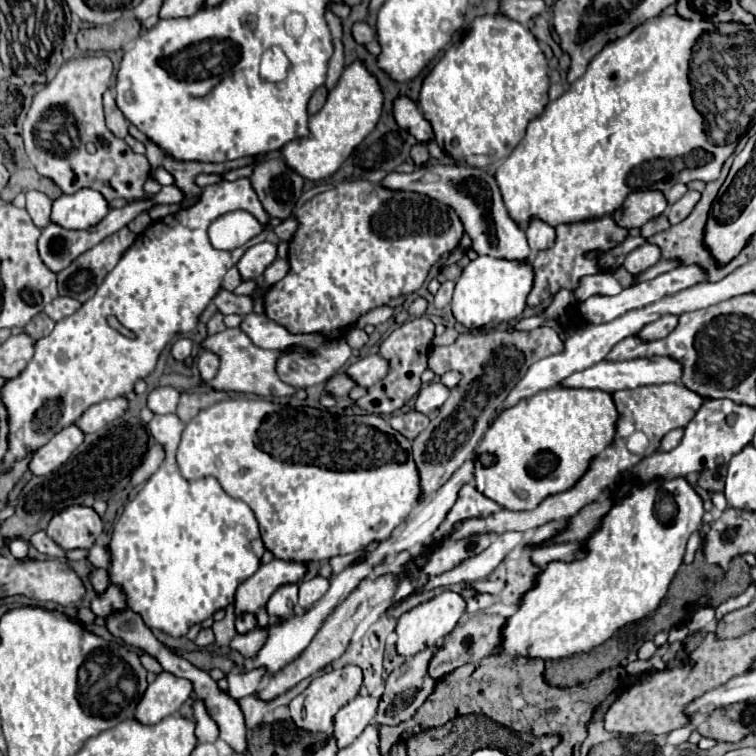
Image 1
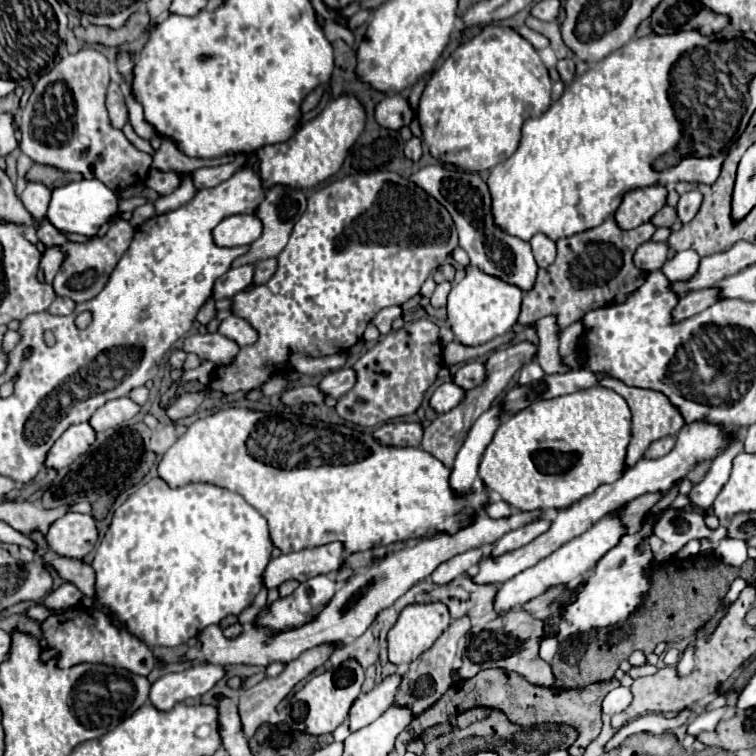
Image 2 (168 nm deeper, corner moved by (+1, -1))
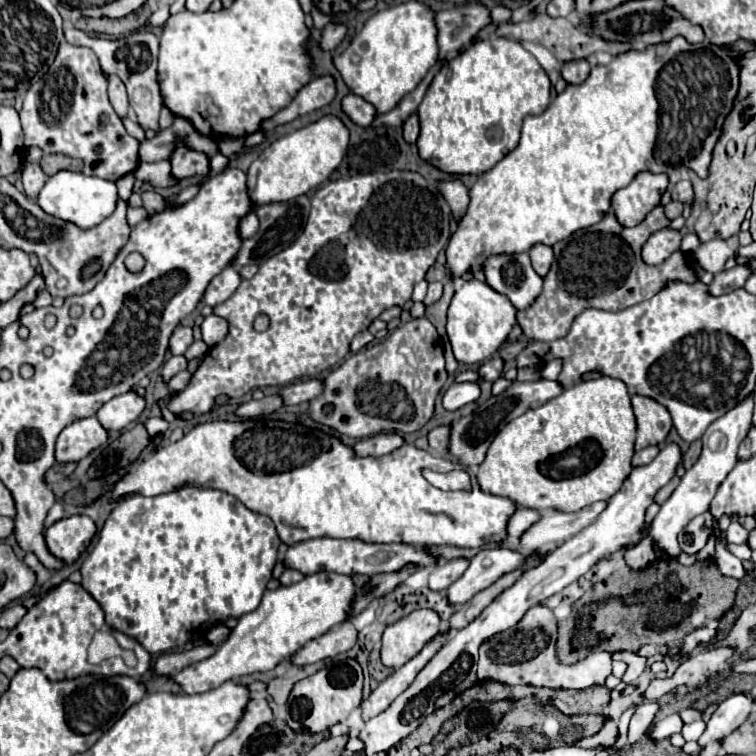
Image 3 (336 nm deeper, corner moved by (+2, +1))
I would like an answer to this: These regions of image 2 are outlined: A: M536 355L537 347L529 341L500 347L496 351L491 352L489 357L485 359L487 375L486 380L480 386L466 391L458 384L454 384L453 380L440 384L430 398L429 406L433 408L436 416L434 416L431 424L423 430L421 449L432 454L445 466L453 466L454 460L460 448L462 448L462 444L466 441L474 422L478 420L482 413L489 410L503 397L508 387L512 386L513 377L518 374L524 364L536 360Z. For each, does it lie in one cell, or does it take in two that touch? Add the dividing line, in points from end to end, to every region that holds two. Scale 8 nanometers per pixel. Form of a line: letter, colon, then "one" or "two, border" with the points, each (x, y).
A: two, border (467, 391), (460, 403), (436, 415)

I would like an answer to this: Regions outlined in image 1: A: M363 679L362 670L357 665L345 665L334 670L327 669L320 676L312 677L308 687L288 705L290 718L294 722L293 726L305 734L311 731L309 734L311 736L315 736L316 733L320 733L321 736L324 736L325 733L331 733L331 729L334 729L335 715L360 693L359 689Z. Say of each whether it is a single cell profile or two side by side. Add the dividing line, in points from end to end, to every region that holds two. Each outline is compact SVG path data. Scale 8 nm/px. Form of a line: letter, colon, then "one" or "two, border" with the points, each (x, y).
A: one

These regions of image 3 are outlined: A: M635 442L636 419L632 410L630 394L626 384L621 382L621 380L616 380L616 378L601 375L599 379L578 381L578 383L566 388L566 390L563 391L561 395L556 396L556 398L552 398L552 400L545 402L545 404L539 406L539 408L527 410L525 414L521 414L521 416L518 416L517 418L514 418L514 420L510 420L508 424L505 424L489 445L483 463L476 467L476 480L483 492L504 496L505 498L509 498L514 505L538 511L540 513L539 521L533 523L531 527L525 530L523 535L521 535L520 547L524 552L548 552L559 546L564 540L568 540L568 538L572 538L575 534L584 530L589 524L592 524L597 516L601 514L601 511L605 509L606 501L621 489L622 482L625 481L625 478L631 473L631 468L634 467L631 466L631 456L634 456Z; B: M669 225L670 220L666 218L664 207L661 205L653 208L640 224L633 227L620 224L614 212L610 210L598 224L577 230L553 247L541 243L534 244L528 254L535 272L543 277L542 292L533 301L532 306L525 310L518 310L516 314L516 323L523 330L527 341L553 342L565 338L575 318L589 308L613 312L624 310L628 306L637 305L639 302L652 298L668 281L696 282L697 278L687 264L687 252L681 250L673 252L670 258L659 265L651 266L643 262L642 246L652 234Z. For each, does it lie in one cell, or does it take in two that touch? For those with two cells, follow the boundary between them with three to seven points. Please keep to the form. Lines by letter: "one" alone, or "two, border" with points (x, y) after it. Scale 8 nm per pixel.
A: two, border (605, 501), (594, 501), (572, 512), (554, 508), (543, 508), (539, 512)
B: two, border (553, 247), (553, 259), (544, 277)

